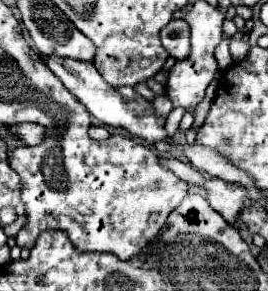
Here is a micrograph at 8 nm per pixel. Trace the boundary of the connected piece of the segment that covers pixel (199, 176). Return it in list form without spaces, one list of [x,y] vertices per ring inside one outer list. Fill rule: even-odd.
[[[164,158],[160,159],[160,163],[164,168],[170,169],[176,176],[188,184],[203,186],[206,181],[203,173],[189,163],[183,163],[177,159]]]

